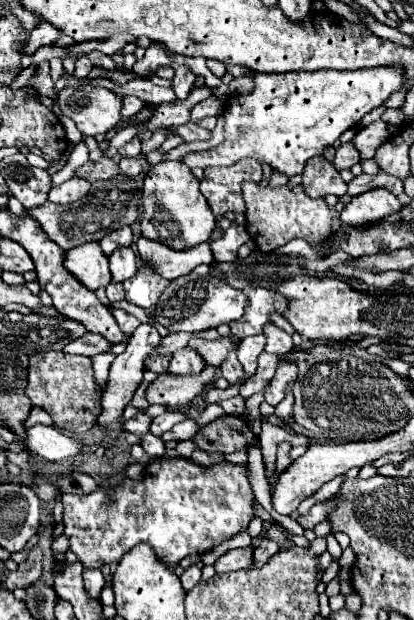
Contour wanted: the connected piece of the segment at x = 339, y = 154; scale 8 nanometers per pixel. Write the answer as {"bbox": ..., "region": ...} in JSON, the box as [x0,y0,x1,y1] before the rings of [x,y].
{"bbox":[330,142,360,172],"region":[[[348,142],[348,144],[342,144],[342,146],[336,150],[336,156],[332,158],[330,164],[340,172],[340,170],[344,170],[344,168],[352,168],[356,162],[360,162],[360,160],[358,160],[358,152],[354,152],[354,144]]]}

